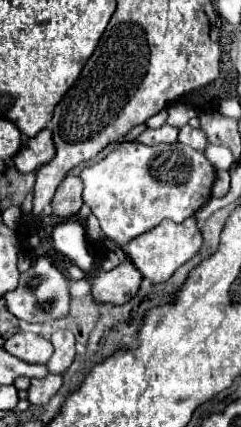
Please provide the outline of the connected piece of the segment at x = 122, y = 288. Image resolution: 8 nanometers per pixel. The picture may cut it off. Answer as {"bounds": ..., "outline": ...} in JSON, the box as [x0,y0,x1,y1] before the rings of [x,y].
{"bounds":[92,255,142,305],"outline":[[[124,255],[116,269],[108,273],[98,271],[96,277],[92,277],[92,285],[94,285],[92,293],[102,303],[122,305],[138,293],[140,281],[142,281],[142,273],[138,273],[138,269]]]}

